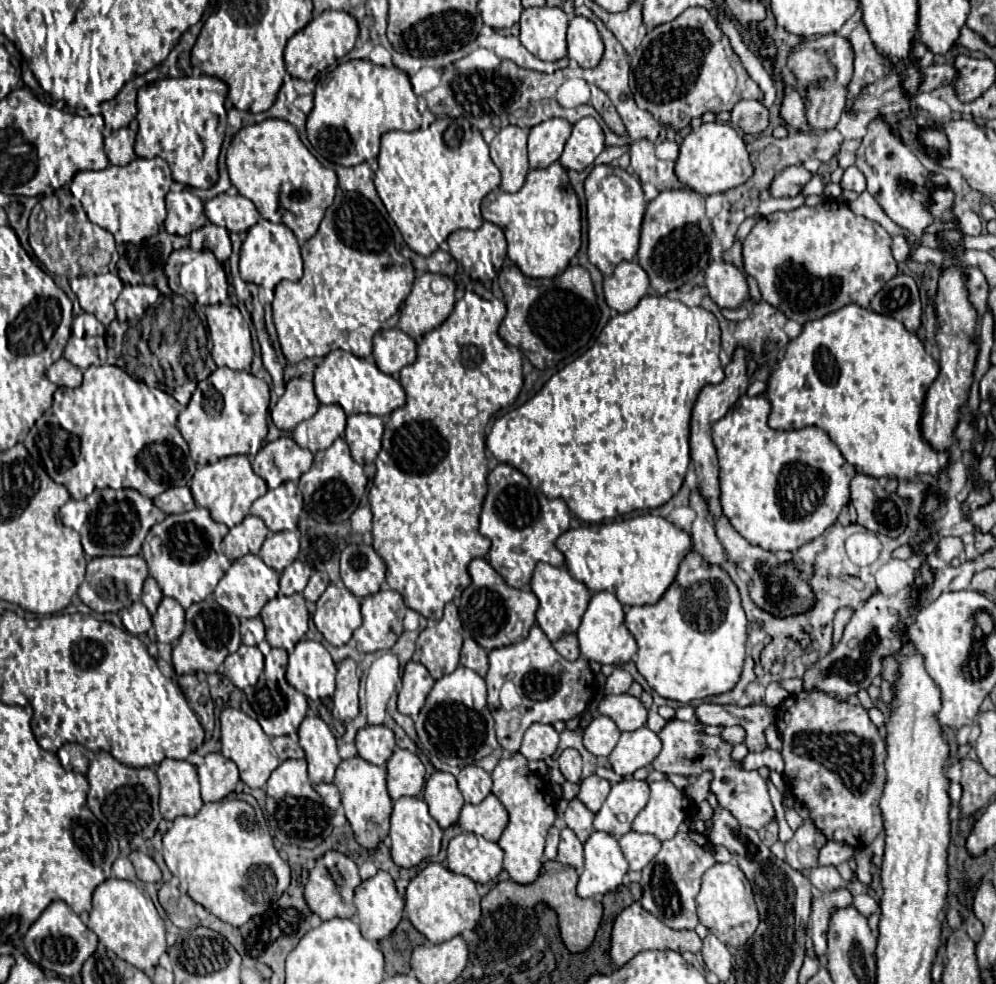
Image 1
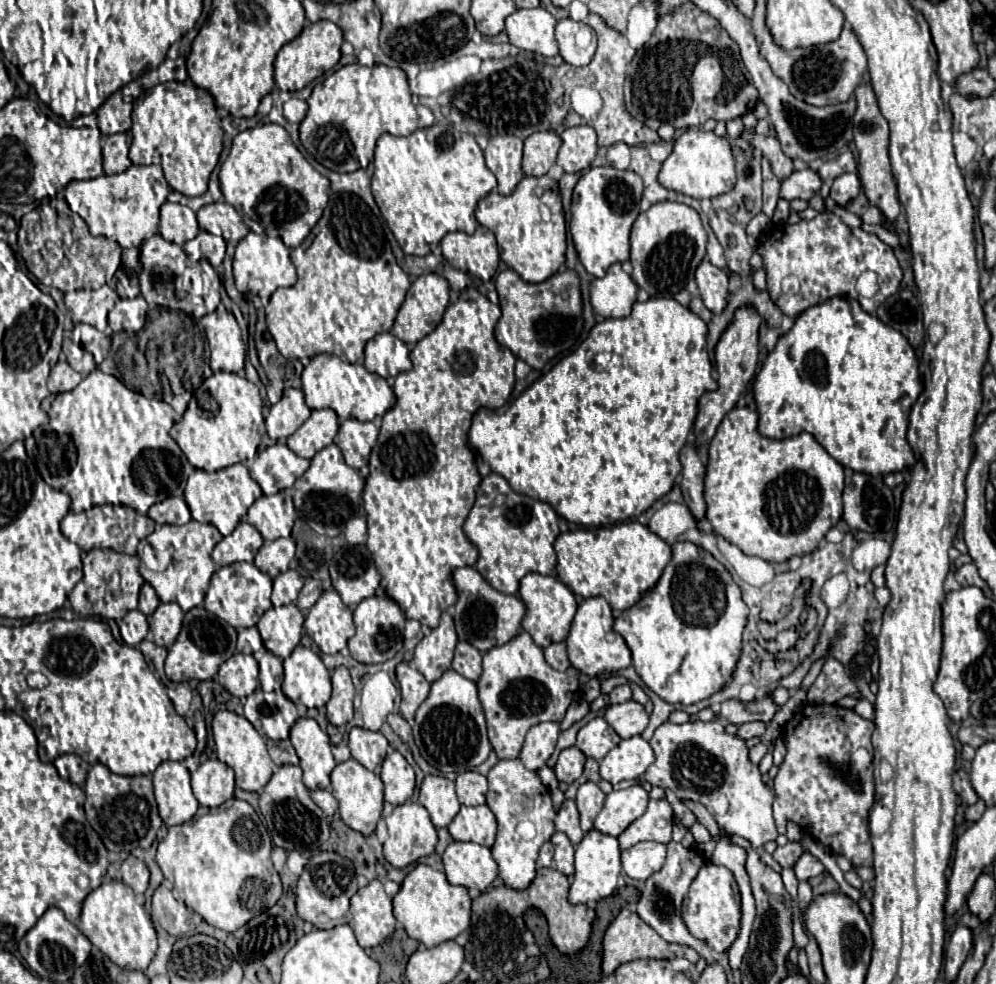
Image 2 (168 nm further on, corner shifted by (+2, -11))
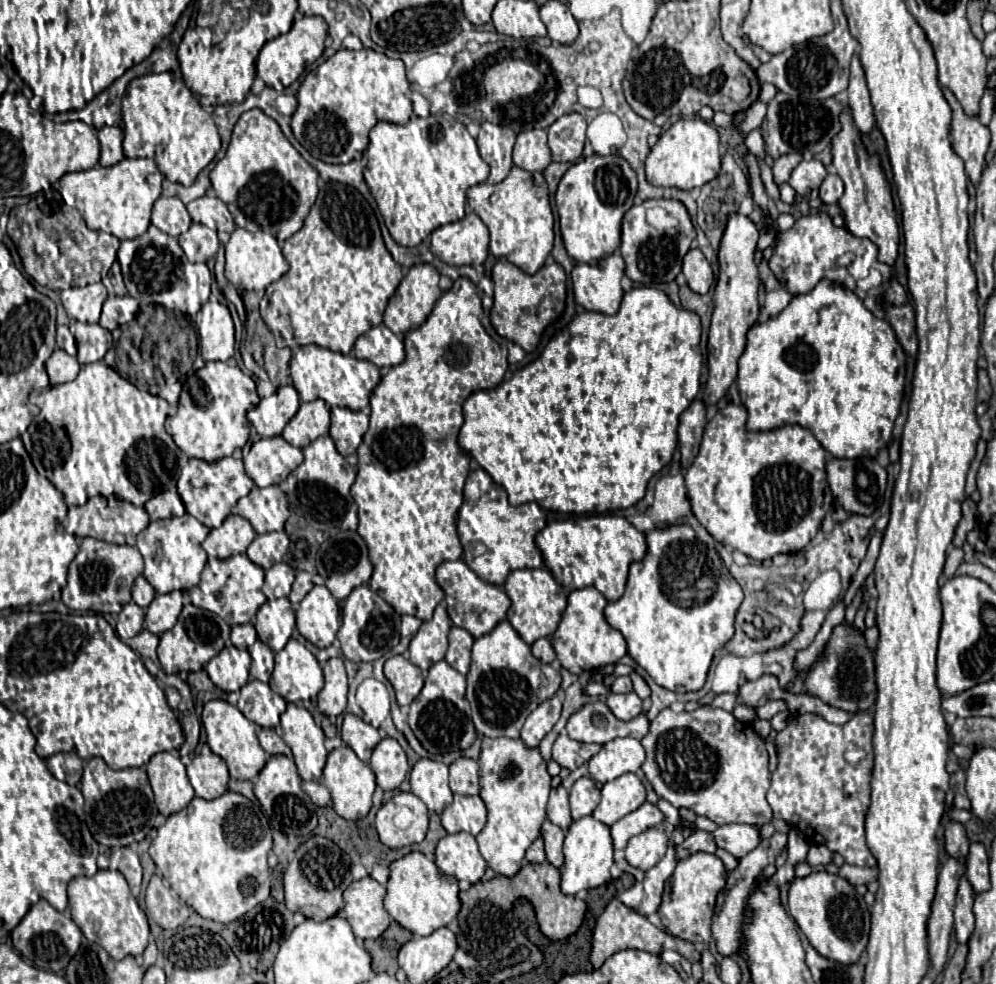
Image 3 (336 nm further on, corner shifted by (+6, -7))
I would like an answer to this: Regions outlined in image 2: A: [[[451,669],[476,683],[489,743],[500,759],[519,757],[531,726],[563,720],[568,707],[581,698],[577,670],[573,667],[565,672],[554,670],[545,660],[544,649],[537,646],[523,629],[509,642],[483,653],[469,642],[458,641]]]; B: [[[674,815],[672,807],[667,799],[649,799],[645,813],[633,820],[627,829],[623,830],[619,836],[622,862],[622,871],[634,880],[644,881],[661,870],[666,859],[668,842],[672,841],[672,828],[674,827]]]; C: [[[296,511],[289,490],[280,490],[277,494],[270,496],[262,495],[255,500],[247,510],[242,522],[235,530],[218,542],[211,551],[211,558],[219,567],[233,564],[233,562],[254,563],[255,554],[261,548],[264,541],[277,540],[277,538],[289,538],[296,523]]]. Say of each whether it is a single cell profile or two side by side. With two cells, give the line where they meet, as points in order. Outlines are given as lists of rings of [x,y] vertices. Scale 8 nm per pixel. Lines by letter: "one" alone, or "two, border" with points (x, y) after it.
A: two, border (482, 653), (481, 673), (476, 682)
B: two, border (665, 845), (660, 841), (643, 840), (621, 850)
C: two, border (244, 520), (248, 521), (264, 540)

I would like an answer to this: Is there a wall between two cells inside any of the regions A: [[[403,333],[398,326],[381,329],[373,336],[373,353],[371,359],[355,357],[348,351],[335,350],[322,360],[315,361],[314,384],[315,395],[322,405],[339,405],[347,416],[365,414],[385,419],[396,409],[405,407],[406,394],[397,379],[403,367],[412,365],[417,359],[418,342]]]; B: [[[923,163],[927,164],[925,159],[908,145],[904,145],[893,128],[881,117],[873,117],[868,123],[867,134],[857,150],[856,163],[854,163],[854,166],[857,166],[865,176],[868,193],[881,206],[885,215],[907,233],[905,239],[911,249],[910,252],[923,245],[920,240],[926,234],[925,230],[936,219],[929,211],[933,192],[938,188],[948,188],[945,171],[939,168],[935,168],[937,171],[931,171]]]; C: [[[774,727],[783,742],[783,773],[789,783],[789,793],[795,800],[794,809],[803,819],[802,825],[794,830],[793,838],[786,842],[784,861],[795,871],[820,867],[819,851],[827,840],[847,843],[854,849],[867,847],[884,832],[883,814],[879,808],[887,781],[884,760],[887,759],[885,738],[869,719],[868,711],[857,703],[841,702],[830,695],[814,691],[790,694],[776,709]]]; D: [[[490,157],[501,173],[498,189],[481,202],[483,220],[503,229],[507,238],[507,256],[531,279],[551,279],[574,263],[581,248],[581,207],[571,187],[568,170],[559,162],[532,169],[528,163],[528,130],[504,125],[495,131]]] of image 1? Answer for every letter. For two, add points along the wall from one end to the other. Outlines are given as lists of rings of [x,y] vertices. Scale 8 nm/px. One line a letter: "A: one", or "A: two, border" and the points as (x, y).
A: two, border (372, 358), (381, 370), (394, 376)
B: one
C: two, border (795, 801), (801, 802), (807, 808), (814, 824), (828, 839)
D: two, border (529, 169), (524, 183), (514, 192), (498, 189)

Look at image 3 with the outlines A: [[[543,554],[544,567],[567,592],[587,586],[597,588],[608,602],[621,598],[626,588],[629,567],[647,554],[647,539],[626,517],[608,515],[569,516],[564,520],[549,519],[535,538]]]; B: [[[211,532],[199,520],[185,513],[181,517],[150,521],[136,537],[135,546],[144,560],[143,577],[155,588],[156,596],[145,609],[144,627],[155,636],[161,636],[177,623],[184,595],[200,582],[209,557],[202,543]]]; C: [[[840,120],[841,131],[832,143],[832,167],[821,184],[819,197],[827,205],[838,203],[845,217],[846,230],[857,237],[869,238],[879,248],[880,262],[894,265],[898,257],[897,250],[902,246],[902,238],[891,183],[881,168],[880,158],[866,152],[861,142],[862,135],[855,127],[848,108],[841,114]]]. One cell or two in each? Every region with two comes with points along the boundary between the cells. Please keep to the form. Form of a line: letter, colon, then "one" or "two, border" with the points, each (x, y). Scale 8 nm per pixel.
A: one
B: two, border (156, 595), (174, 590), (180, 591), (183, 595)
C: two, border (830, 170), (833, 170), (843, 183), (843, 193), (838, 202)

